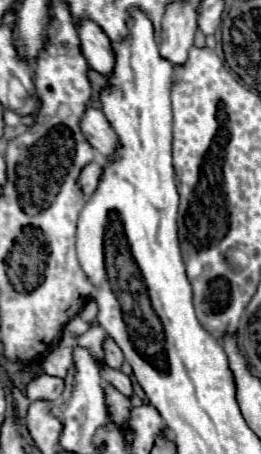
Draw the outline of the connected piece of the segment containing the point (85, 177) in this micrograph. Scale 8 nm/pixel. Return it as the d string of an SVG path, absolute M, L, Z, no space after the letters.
M93 161L87 167L83 167L83 171L79 175L79 187L83 189L83 195L85 197L91 197L93 195L93 191L97 189L97 183L99 183L101 173L103 173L103 163L101 161Z

